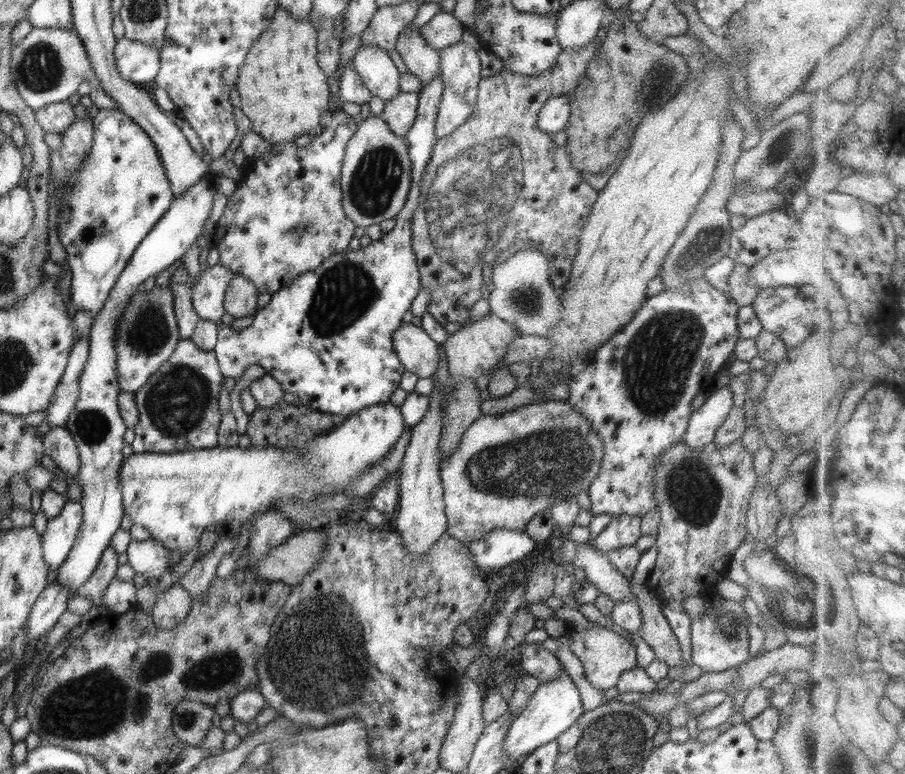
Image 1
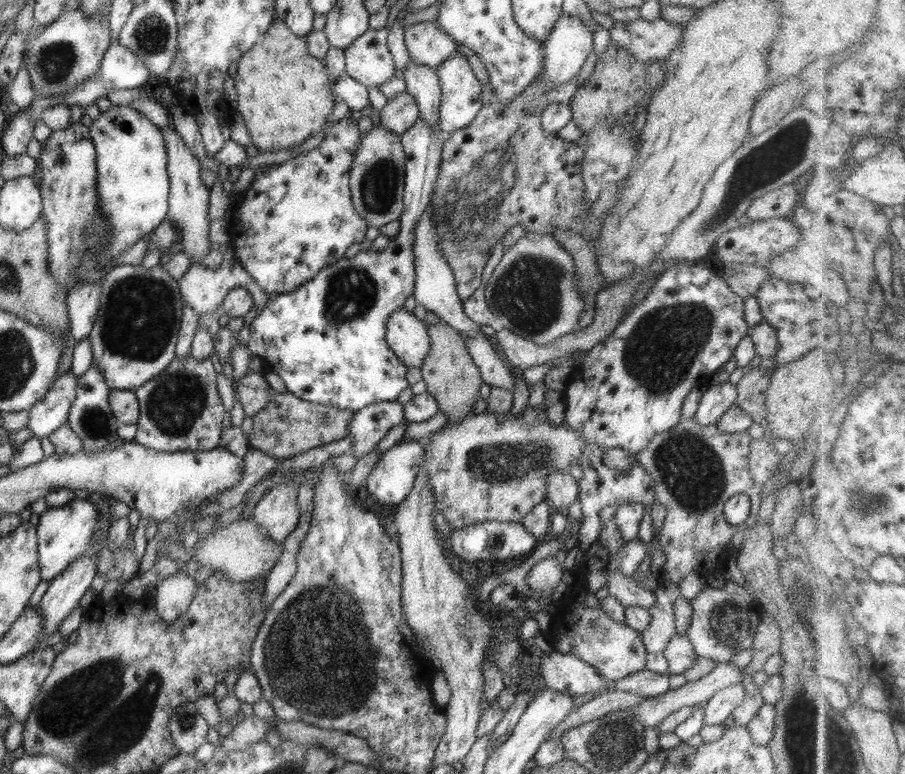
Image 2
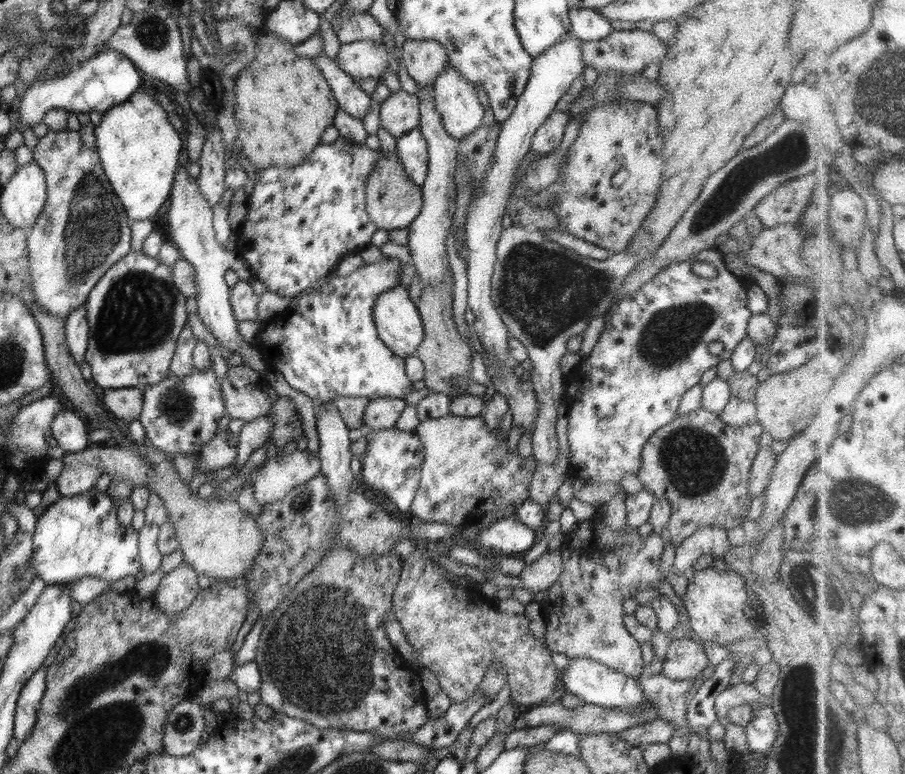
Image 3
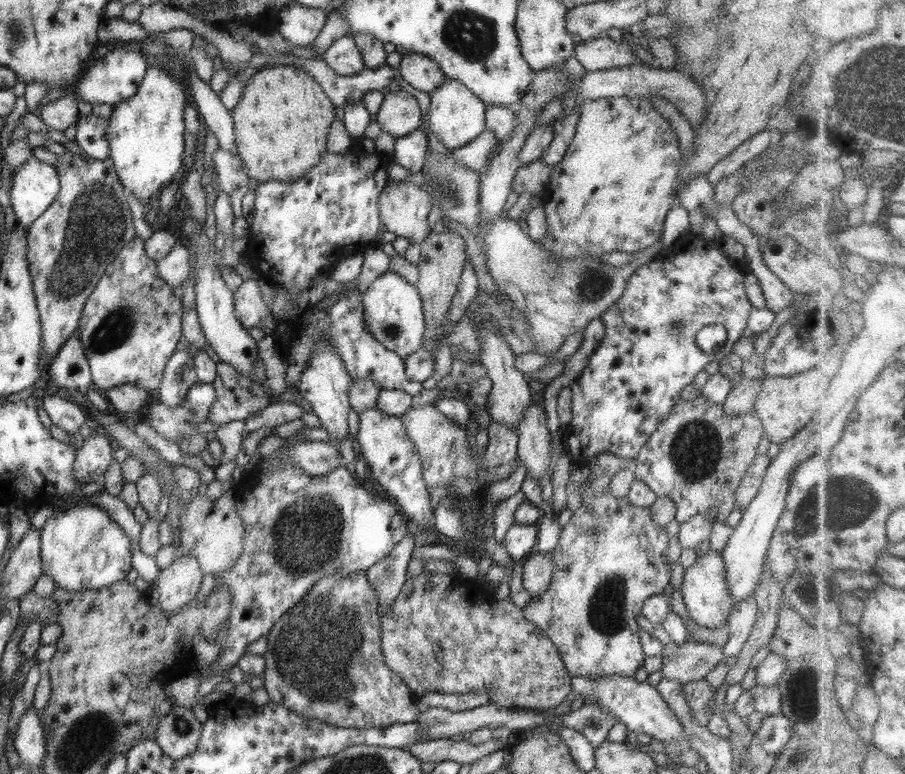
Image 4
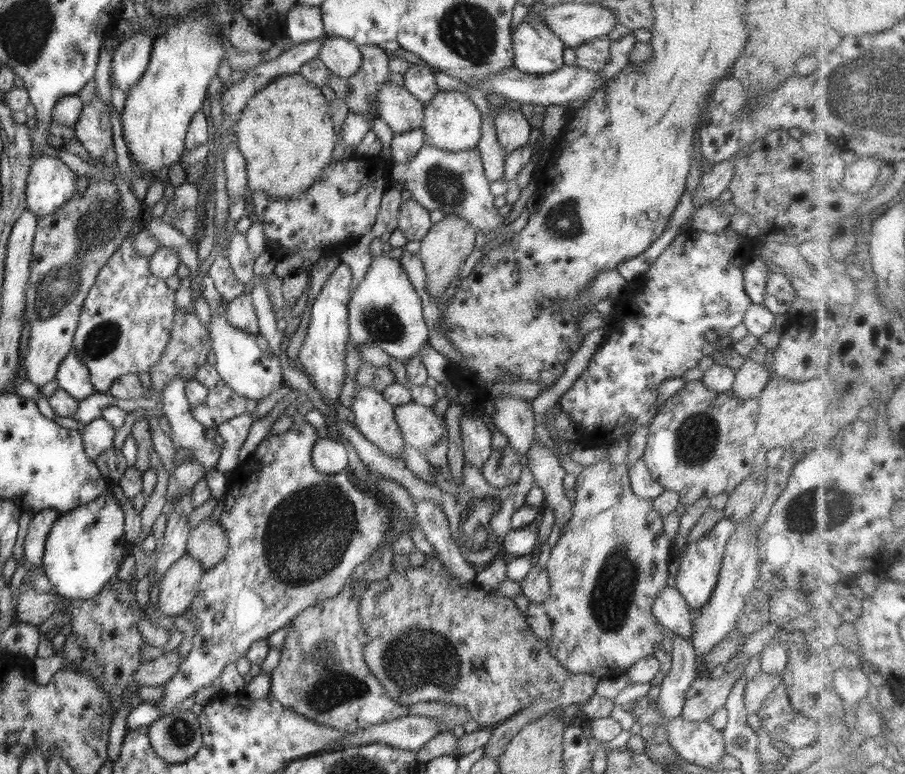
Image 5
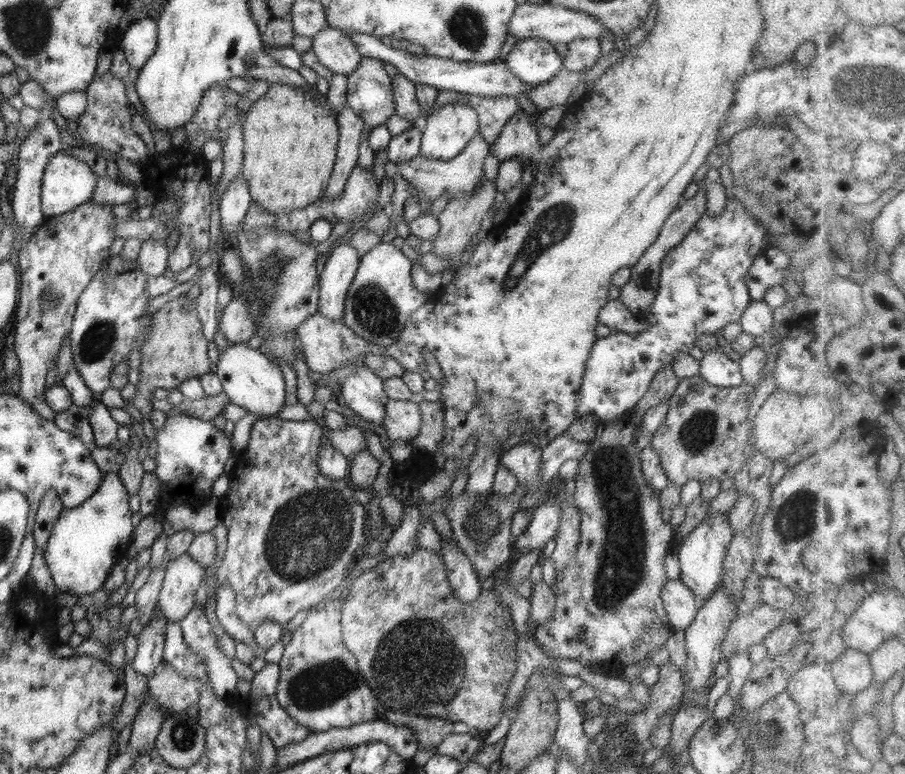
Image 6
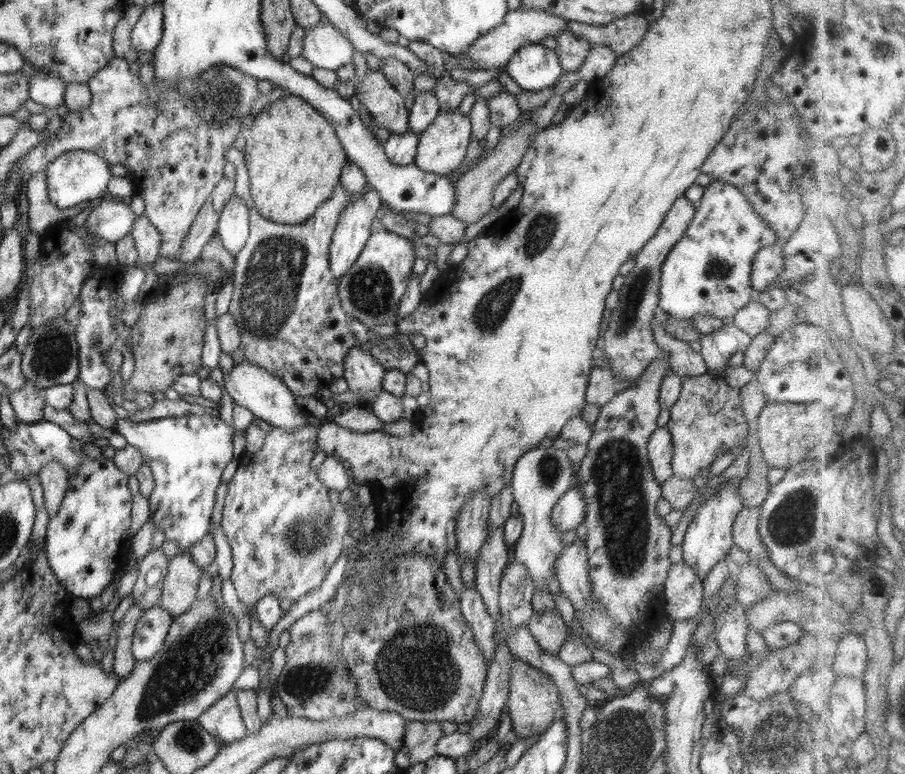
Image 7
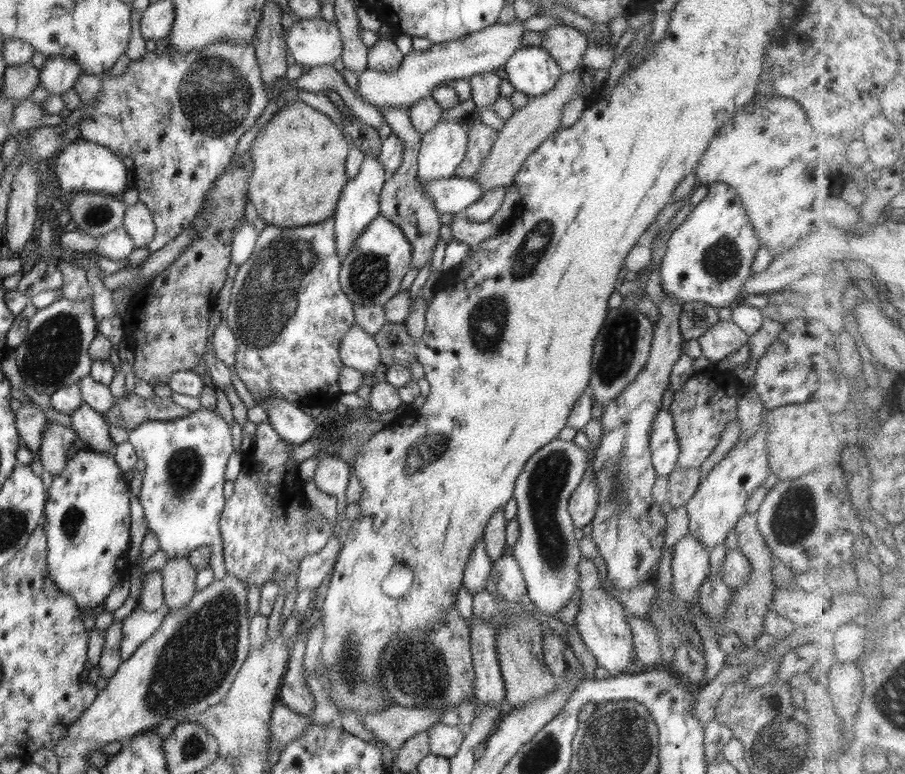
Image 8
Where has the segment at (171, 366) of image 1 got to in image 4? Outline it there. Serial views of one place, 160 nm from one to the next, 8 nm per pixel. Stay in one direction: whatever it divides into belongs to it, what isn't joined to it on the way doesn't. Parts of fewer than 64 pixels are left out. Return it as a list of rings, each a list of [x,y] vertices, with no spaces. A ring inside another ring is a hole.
[[[196,383],[186,393],[186,398],[177,406],[170,407],[162,404],[160,407],[152,399],[141,418],[152,426],[160,436],[179,442],[196,434],[195,424],[206,422],[216,398],[212,383]]]

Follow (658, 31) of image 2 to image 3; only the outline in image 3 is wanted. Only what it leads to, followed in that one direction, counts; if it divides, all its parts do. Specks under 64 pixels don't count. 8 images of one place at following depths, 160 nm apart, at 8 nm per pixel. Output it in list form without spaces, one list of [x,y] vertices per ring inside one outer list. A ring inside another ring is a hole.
[[[642,29],[618,30],[610,33],[600,41],[581,41],[580,52],[584,59],[584,66],[590,66],[597,70],[599,74],[602,72],[614,71],[626,73],[627,75],[636,75],[651,65],[652,62],[660,61],[666,55],[668,45],[660,42],[660,38],[656,38],[654,33]]]

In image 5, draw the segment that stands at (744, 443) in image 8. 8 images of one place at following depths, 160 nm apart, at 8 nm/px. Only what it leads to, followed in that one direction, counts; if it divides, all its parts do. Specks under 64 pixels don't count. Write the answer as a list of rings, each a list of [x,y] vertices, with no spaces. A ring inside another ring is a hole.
[[[722,518],[712,528],[704,539],[696,542],[687,542],[686,552],[680,555],[680,568],[676,576],[676,590],[682,594],[686,605],[690,607],[691,618],[697,619],[699,612],[706,607],[706,602],[710,601],[712,592],[717,584],[717,576],[721,570],[721,564],[730,536],[736,532],[737,524],[730,518]]]

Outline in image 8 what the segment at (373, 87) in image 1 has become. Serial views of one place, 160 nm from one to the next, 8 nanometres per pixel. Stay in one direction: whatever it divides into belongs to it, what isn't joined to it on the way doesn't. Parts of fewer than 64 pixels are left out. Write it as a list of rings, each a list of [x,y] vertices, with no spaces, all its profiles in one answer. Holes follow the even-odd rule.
[[[300,19],[285,31],[290,60],[306,68],[333,65],[342,55],[342,38],[335,21]]]

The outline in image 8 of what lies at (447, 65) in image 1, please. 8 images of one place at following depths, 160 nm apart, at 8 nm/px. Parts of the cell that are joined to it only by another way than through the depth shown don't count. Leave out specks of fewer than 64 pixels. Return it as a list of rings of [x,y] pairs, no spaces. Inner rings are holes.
[[[461,120],[441,121],[436,127],[423,134],[417,156],[417,176],[419,182],[455,177],[455,171],[467,153],[468,141],[469,136],[467,135],[466,128],[462,126]]]

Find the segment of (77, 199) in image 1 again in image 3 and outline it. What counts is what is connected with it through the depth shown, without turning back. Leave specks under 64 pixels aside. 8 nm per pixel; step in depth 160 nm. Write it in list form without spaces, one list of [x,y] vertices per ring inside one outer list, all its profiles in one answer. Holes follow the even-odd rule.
[[[140,86],[140,89],[126,100],[126,103],[118,104],[102,113],[102,120],[98,126],[95,126],[94,131],[95,149],[101,158],[102,168],[110,181],[112,191],[127,211],[130,222],[146,220],[146,218],[155,221],[159,217],[160,208],[162,204],[166,204],[172,191],[178,165],[180,165],[180,153],[182,146],[184,147],[184,134],[174,129],[168,113],[158,105],[153,93],[155,91],[150,88],[146,90],[144,86]],[[76,307],[65,320],[65,335],[68,350],[74,357],[78,366],[85,360],[85,352],[89,343],[88,320],[86,320],[86,307]]]

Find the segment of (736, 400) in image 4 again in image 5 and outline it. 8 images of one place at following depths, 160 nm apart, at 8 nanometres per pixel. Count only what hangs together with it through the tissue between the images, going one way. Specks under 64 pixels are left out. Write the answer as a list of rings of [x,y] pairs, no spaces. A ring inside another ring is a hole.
[[[747,356],[744,364],[735,370],[735,381],[731,392],[738,398],[757,398],[771,379],[762,363],[756,363]]]

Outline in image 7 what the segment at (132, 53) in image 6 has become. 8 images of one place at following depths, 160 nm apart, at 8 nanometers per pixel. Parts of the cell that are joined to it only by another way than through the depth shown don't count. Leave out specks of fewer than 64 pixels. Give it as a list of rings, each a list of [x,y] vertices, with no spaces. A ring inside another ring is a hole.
[[[158,1],[145,5],[144,12],[131,32],[130,46],[140,54],[154,51],[161,40],[163,31],[163,8]]]

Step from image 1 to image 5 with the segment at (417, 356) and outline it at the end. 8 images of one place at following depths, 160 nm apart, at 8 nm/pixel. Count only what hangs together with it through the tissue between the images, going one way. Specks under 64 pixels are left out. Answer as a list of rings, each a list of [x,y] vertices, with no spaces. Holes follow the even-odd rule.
[[[386,253],[371,261],[364,280],[352,291],[352,299],[347,307],[349,312],[349,341],[347,344],[350,349],[360,344],[376,345],[390,356],[404,361],[414,357],[419,349],[428,343],[428,328],[423,318],[421,298],[400,261],[388,257]]]

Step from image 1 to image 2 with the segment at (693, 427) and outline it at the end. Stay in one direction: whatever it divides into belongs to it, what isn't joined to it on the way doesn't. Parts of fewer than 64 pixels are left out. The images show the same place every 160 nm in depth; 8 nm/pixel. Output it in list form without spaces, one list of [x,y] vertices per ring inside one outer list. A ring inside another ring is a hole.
[[[730,382],[714,385],[700,399],[693,416],[698,424],[716,424],[726,411],[735,404],[737,388]]]

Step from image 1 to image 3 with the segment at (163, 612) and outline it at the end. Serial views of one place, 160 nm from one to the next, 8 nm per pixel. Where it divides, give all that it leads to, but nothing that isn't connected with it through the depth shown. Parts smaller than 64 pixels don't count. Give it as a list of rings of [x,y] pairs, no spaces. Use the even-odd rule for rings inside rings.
[[[187,563],[164,574],[160,587],[153,595],[158,608],[167,615],[174,615],[191,606],[201,592],[198,586],[199,575]]]

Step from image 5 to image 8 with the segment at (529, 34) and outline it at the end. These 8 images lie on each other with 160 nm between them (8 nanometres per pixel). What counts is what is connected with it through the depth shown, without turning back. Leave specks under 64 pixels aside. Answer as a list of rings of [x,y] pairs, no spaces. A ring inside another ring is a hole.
[[[522,46],[504,65],[504,72],[517,92],[537,97],[550,92],[563,74],[546,50]]]

